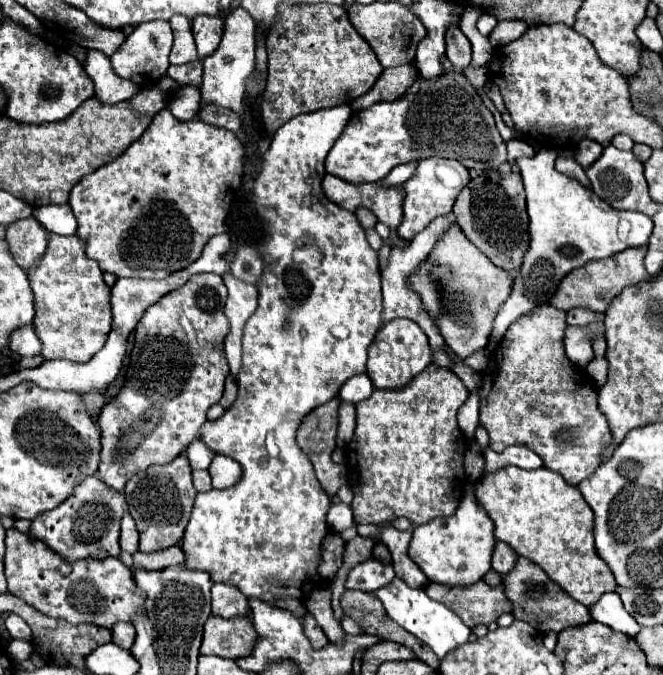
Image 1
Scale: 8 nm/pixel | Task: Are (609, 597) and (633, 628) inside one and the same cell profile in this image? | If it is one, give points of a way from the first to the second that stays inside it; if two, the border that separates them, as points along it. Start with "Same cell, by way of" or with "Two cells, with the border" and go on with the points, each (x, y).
Same cell, by way of (616, 614)

